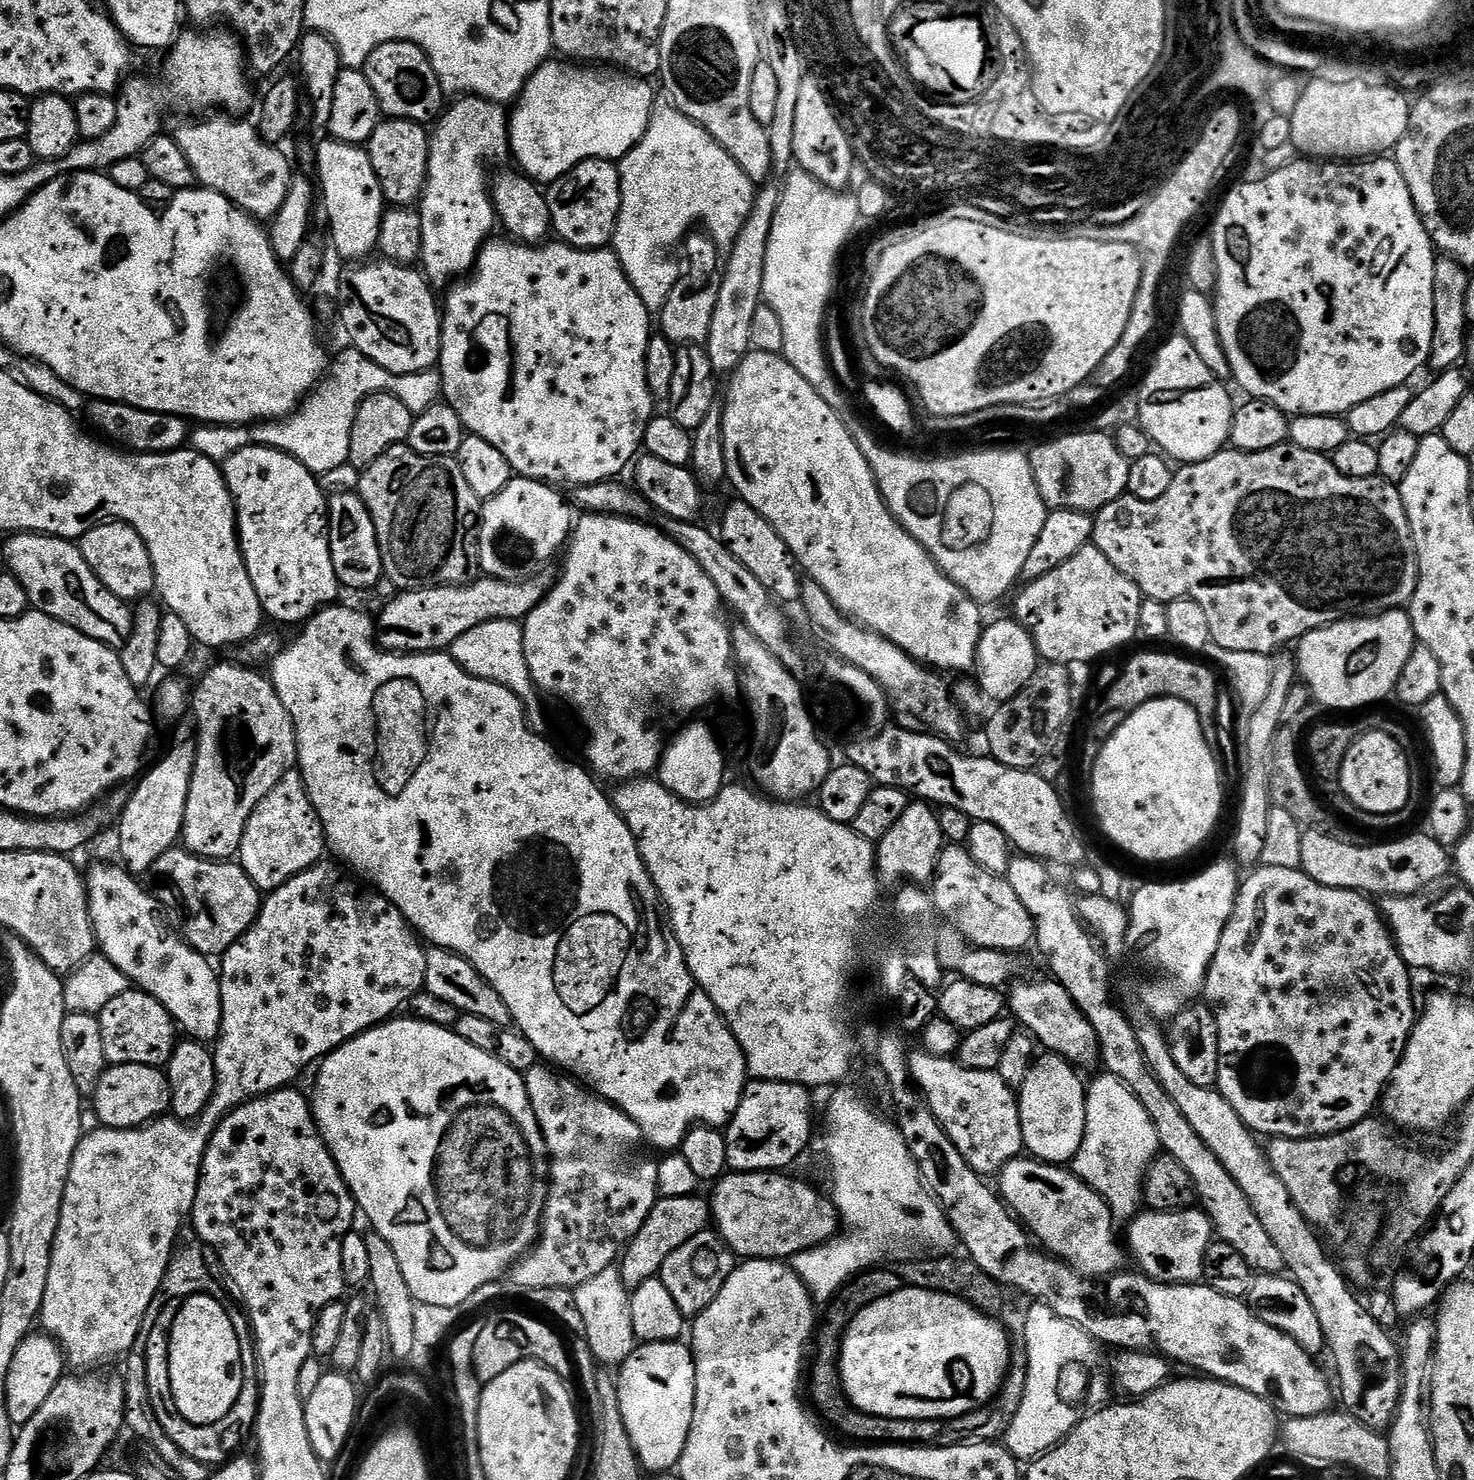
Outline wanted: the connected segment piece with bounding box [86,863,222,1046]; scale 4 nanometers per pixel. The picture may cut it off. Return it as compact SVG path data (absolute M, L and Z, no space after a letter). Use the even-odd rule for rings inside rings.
M96 864L86 872L88 909L99 951L139 991L162 1002L185 1037L205 1046L215 1045L222 1026L222 994L213 961L189 946L162 915L147 887L141 881L139 884L127 868L116 864Z

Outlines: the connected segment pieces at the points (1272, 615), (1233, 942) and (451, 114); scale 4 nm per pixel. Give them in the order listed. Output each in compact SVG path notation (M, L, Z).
M1291 442L1257 452L1221 450L1202 462L1177 467L1172 473L1170 490L1166 490L1162 498L1154 498L1154 502L1146 502L1127 494L1119 496L1095 513L1090 544L1106 554L1107 560L1114 565L1114 570L1126 574L1126 578L1130 578L1130 582L1138 586L1141 597L1167 605L1187 596L1198 602L1198 606L1206 610L1212 644L1222 646L1222 650L1246 654L1275 654L1288 646L1288 643L1291 645L1301 640L1306 633L1325 628L1328 624L1336 624L1339 620L1379 616L1382 612L1403 609L1412 603L1414 590L1418 586L1416 547L1399 487L1379 474L1357 480L1350 478L1339 472L1325 453L1302 450L1302 446L1294 446Z
M1257 866L1244 877L1236 893L1236 905L1222 930L1218 950L1208 968L1202 993L1203 999L1212 1009L1218 1026L1220 1057L1216 1088L1226 1098L1226 1102L1230 1102L1234 1110L1238 1110L1238 1118L1242 1118L1244 1125L1261 1137L1305 1140L1307 1136L1328 1136L1331 1132L1341 1132L1369 1119L1375 1113L1372 1112L1375 1108L1377 1111L1384 1090L1388 1087L1394 1070L1400 1065L1400 1059L1404 1057L1404 1047L1418 1015L1418 1000L1416 1004L1415 998L1412 997L1413 973L1408 963L1400 957L1400 950L1396 947L1396 941L1392 939L1392 933L1389 932L1379 907L1365 893L1352 892L1348 888L1319 886L1320 921L1316 924L1315 914L1308 912L1308 892L1304 889L1306 886L1309 887L1310 881L1300 868Z
M467 94L453 100L456 101L445 107L431 129L428 173L424 193L418 201L422 226L419 263L425 277L436 286L451 285L457 278L471 273L480 251L493 239L492 231L497 231L498 221L492 205L488 167L510 156L510 116L501 105Z

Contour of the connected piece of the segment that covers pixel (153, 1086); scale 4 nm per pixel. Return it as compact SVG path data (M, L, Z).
M113 1064L104 1069L95 1092L91 1093L90 1104L103 1127L142 1128L153 1120L159 1120L172 1107L167 1071L154 1066Z

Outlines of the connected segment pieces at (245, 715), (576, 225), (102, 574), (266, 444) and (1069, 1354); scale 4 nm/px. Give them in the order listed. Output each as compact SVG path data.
M216 664L200 681L190 696L190 712L196 715L200 740L196 747L196 766L192 775L190 794L184 811L183 847L202 860L231 861L239 853L242 834L250 822L250 814L282 782L288 772L297 767L296 727L278 698L271 679L252 666Z
M584 160L553 184L547 185L546 195L550 206L552 231L563 243L572 248L603 248L613 243L620 222L620 169L610 160Z
M109 520L96 524L87 534L81 536L78 547L82 558L94 570L94 574L110 590L110 594L125 602L140 602L156 592L156 575L150 558L150 550L146 550L146 542L129 524L121 524L118 520Z
M351 346L345 348L345 352L340 352L337 356L335 353L324 379L301 400L300 406L295 412L291 412L283 420L269 420L251 426L205 424L193 427L190 432L191 451L210 458L215 464L223 465L224 460L230 458L230 454L238 454L238 450L249 448L251 444L261 444L263 448L282 450L286 454L298 458L298 462L302 462L302 466L306 466L306 470L310 470L318 478L324 478L327 472L336 472L340 467L348 464L350 430L354 430L354 414L358 414L358 406L367 396L379 392L389 392L402 402L402 406L406 406L406 410L410 410L414 414L426 411L441 399L440 373L436 368L427 368L418 374L394 374L390 370L378 366L378 362L366 358L366 354L362 354L357 348Z
M1036 1302L1031 1307L1024 1316L1022 1333L1022 1351L1028 1355L1026 1394L1002 1437L1003 1447L1020 1462L1031 1462L1051 1452L1084 1419L1086 1408L1080 1403L1085 1400L1092 1410L1105 1407L1108 1384L1110 1388L1109 1377L1100 1373L1101 1345L1066 1318L1058 1318L1045 1304Z

